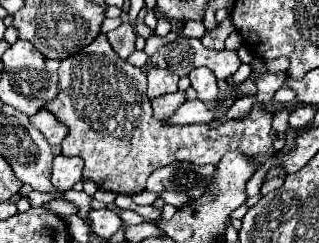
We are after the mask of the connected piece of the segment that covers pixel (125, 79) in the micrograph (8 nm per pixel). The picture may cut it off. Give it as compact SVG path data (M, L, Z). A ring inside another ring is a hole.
M99 34L93 44L83 48L79 54L69 56L61 62L59 68L59 96L45 106L49 112L53 112L63 124L69 126L69 136L61 144L61 152L65 156L79 156L83 158L83 182L91 180L103 190L111 190L117 194L137 194L145 190L145 182L149 174L161 166L167 166L175 160L187 160L195 164L217 164L221 156L229 150L241 150L249 154L253 160L265 164L273 154L273 142L271 142L271 112L263 106L253 104L251 112L245 118L227 120L221 126L207 126L207 124L185 124L185 126L171 126L165 120L159 120L153 116L151 102L145 94L145 72L137 66L131 66L129 62L121 60L105 34Z

